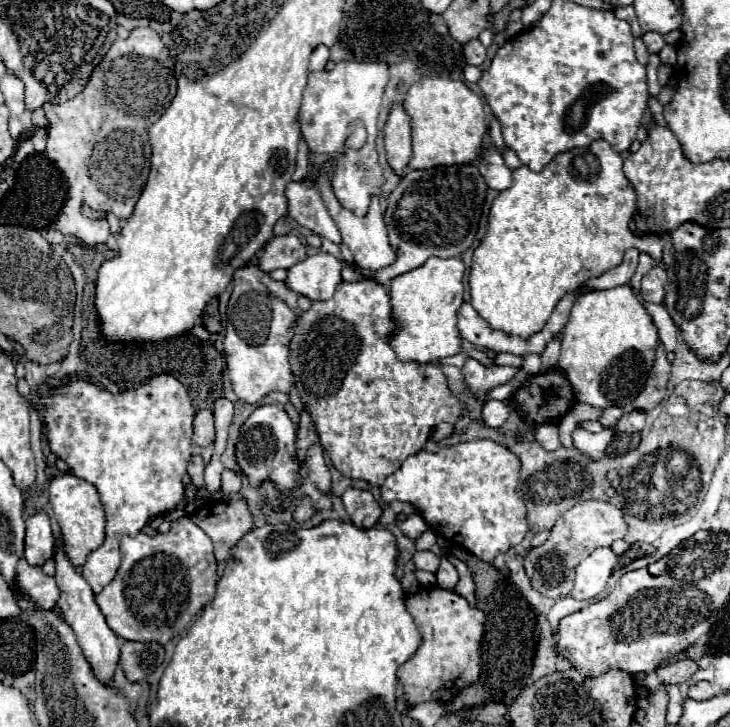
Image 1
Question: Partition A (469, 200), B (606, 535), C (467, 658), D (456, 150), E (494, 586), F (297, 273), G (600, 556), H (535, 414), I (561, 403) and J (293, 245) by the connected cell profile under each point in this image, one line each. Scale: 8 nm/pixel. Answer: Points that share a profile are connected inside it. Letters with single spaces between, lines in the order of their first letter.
A
B
C
D
E
F
G
H I
J

